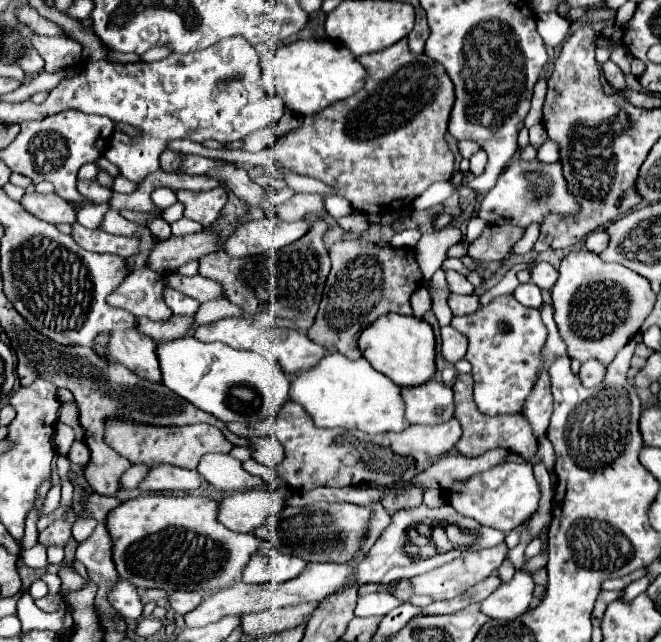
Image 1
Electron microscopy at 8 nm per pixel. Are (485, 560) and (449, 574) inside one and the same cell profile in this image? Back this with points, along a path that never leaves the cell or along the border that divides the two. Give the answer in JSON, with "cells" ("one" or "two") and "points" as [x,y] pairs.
{"cells":"one","points":[[469,576]]}

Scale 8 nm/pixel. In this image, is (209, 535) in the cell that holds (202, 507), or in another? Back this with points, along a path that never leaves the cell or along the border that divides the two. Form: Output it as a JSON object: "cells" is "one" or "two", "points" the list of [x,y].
{"cells":"one","points":[[207,521]]}

